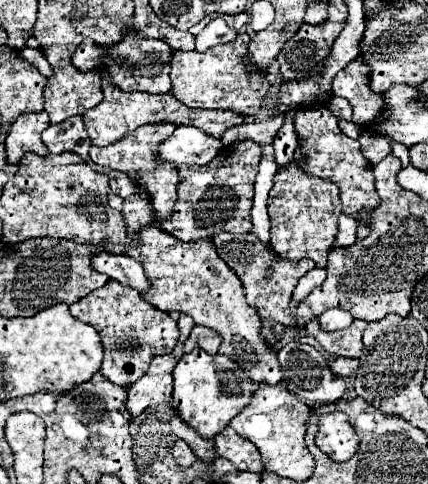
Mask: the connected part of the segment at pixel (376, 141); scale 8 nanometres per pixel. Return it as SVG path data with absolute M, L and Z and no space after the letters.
M367 130L361 134L359 144L361 144L363 156L365 156L371 164L377 164L377 162L381 162L387 154L391 154L391 142L389 142L385 136L371 134L371 132L367 132Z

